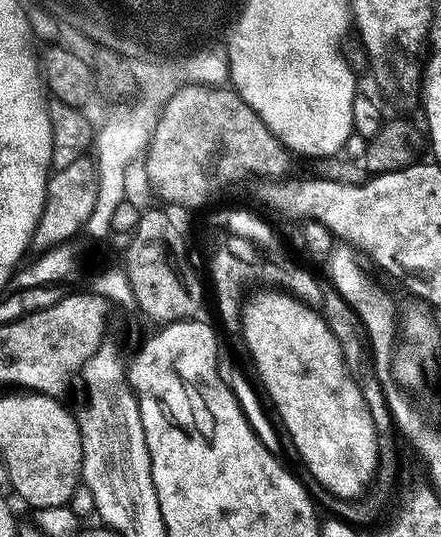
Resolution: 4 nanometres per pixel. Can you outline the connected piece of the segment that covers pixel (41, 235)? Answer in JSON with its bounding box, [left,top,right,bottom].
[31,158,98,253]

